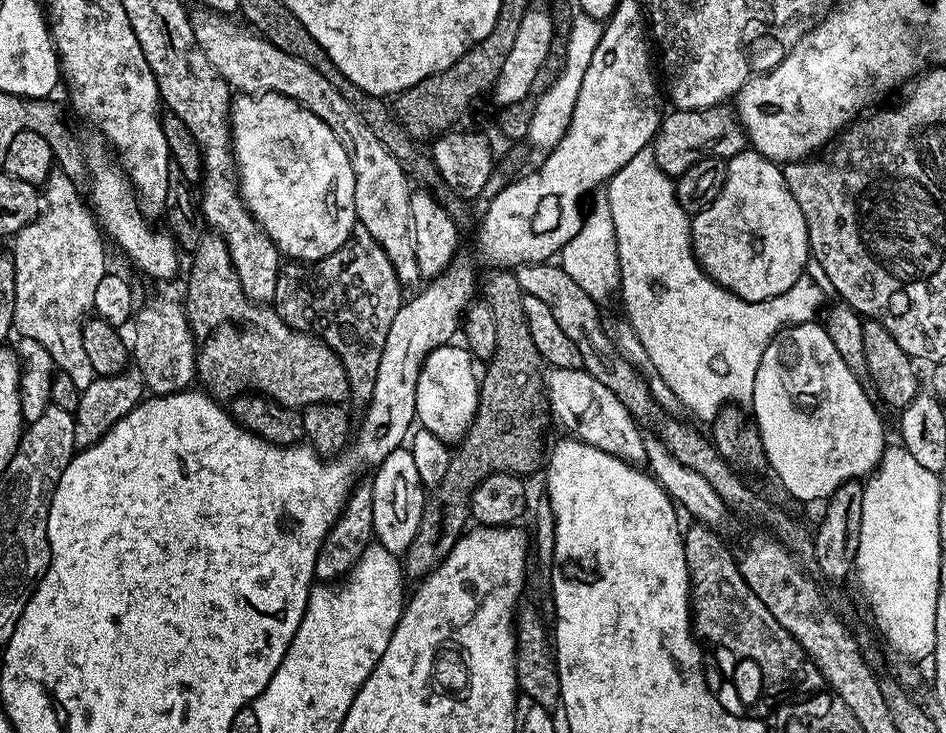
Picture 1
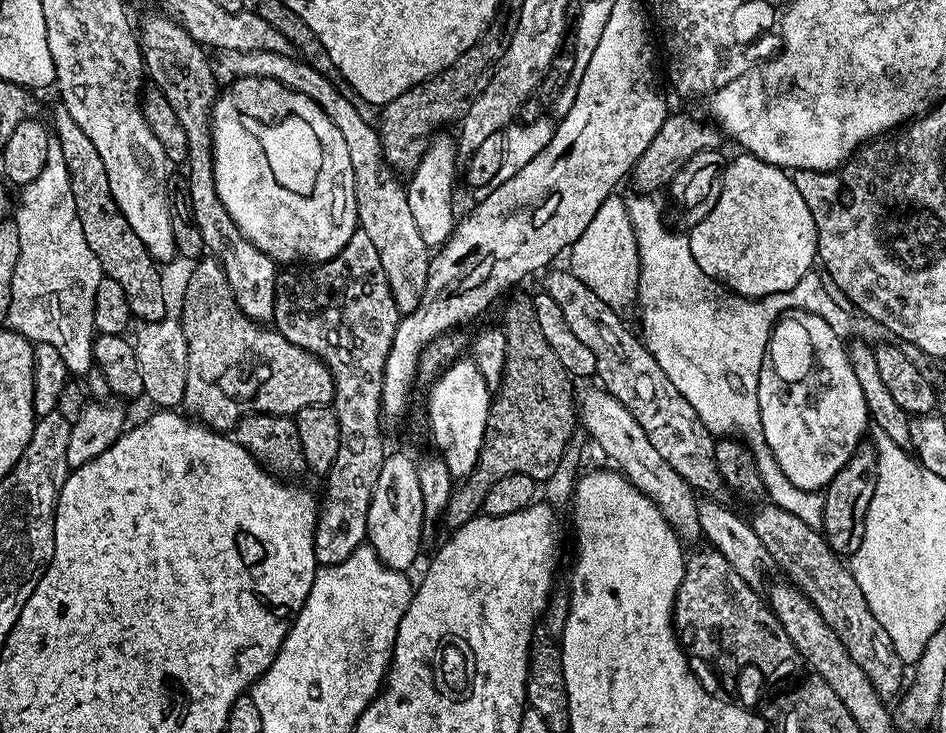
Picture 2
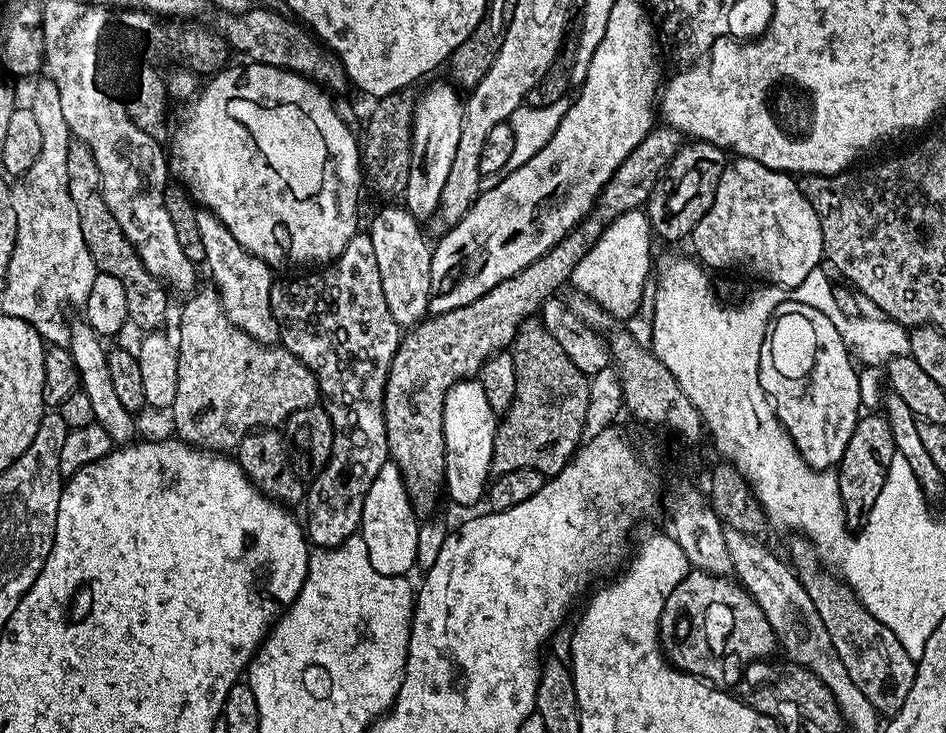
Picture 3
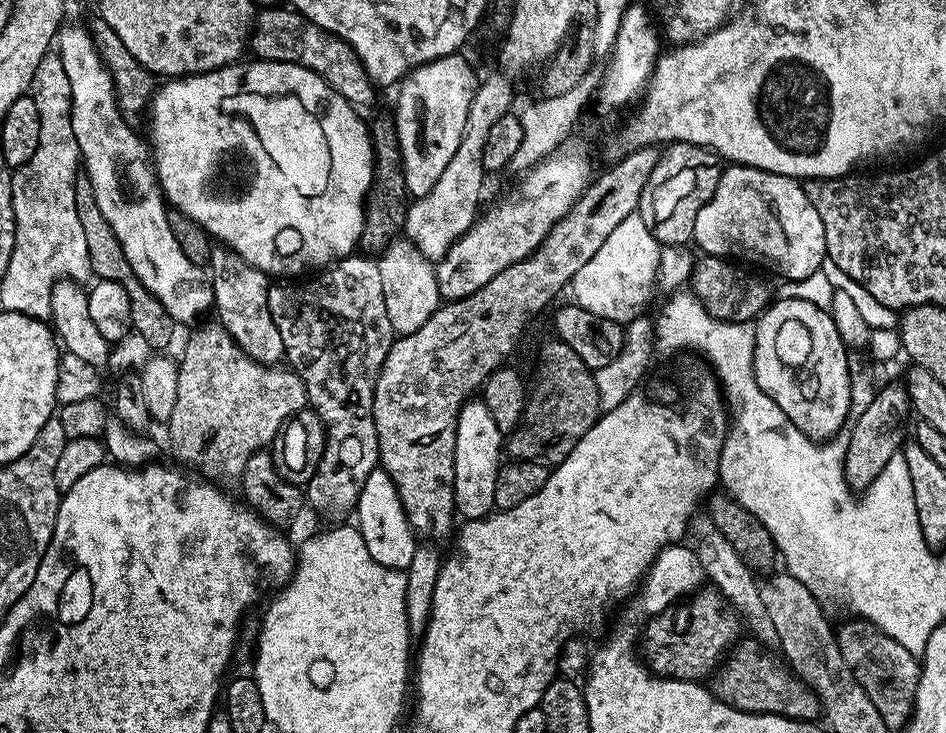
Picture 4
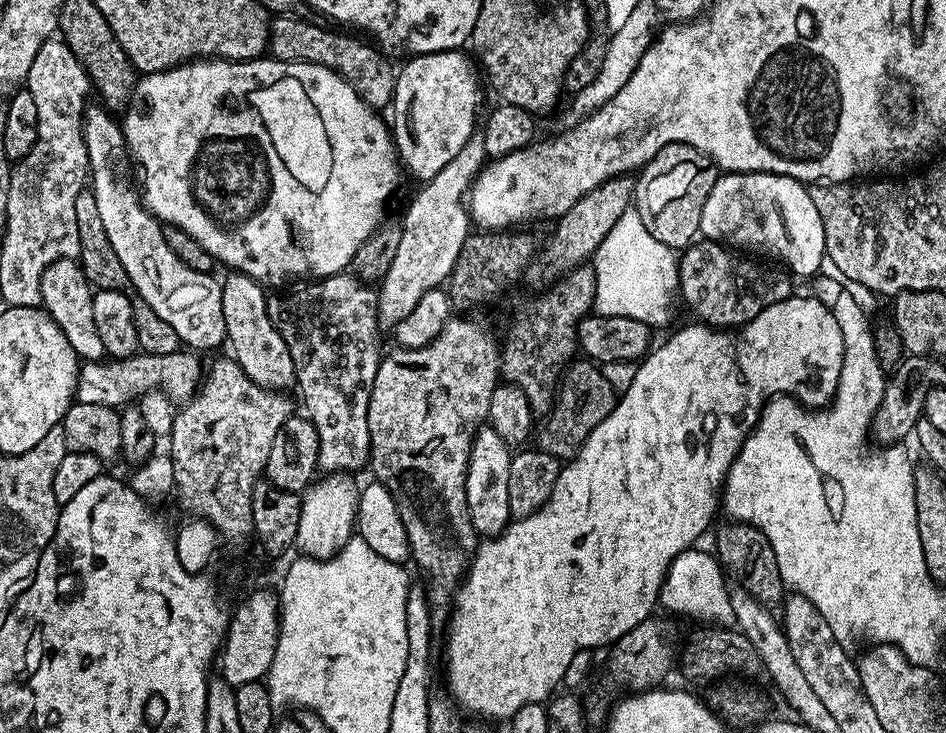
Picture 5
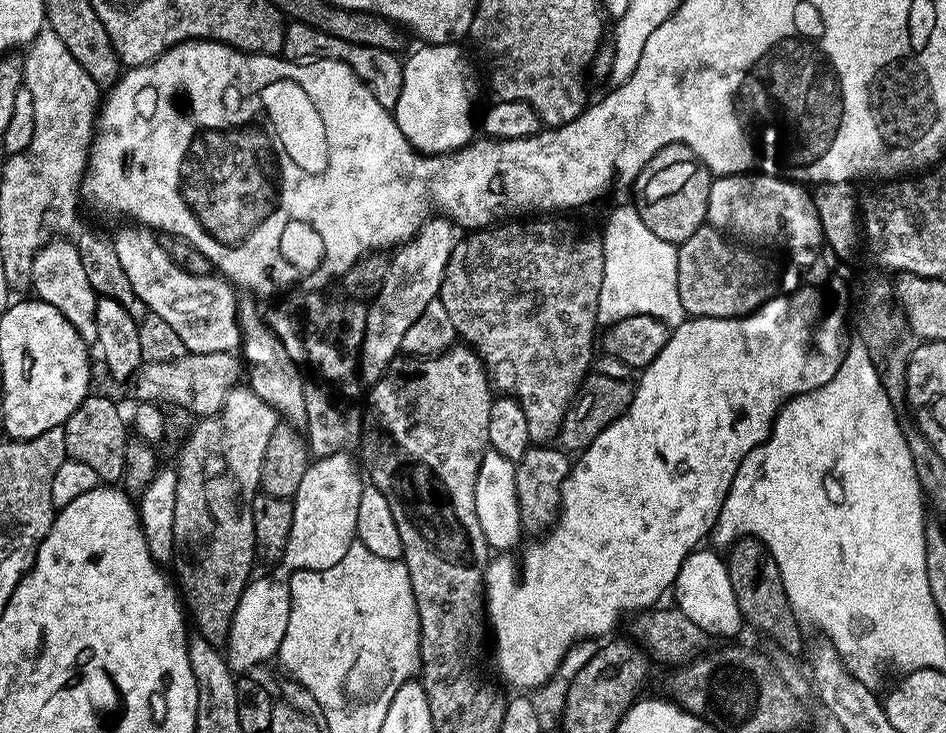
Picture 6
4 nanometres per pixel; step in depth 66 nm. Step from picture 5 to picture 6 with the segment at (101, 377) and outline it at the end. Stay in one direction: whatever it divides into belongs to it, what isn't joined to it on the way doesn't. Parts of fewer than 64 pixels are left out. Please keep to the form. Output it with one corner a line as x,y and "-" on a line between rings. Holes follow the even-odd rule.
188,352
180,360
170,362
145,363
134,377
136,383
136,400
140,402
163,402
169,400
188,412
193,412
193,417
203,418
214,416
224,406
224,400
231,388
237,387
242,380
242,360
236,352
219,352
218,354
198,354

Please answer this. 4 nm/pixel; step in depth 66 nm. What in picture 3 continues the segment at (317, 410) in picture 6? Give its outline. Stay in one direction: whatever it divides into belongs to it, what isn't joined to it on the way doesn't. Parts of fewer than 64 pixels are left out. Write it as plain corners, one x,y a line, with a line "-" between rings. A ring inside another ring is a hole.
371,235
353,236
344,247
343,254
335,257
327,266
309,272
312,272
309,276
296,276
293,280
277,279
270,290
270,306
278,322
279,343
316,376
320,387
319,399
326,414
330,414
332,453
328,464
318,475
311,477
306,488
306,535
317,549
327,550
337,548
346,542
346,538
359,533
362,506
370,490
370,482
374,482
374,478
378,478
378,470
389,463
384,387
402,339
402,328
394,322
390,306
386,306
386,294
382,294
382,278
378,274
378,258
374,254

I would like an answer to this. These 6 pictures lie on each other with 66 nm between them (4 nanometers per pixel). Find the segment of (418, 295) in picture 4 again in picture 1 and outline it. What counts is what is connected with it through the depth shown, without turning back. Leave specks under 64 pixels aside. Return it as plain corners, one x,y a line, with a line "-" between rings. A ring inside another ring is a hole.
212,19
216,20
195,21
196,41
200,44
202,54
210,58
210,66
218,70
229,89
240,94
277,92
289,96
291,100
296,100
306,110
322,118
322,122
326,122
330,130
334,130
354,170
354,210
359,227
370,230
378,246
382,246
386,258
390,258
394,266
394,274
401,289
415,289
422,277
410,214
410,198
414,188
398,158
394,158
394,154
390,154
390,150
386,150
386,146
382,146
378,138
374,138
370,126
366,126
366,122
362,122
362,118
354,114
354,106
350,106
350,102
346,102
346,98
342,98
342,94
338,94
338,90
334,90
334,86
330,86
330,82
326,82
326,78
322,78
322,74
314,70
314,66
306,66
306,62
290,58
290,54
278,50
278,46
259,34
232,28
228,21
231,19

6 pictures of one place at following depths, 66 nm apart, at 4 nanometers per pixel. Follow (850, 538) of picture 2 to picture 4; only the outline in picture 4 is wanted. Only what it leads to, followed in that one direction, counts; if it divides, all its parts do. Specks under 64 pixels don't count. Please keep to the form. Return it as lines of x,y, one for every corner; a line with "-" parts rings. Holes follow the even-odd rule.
903,383
888,384
881,387
875,398
855,417
851,425
852,434
847,435
848,449
844,455
844,477
849,488
863,490
868,488
882,474
895,452
901,451
902,439
896,427
904,415
909,415
908,390

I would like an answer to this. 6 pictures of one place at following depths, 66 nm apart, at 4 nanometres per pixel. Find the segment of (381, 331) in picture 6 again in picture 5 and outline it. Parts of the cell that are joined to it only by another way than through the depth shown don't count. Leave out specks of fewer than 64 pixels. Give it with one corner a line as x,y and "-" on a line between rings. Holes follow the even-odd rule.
473,134
434,174
434,178
423,185
424,188
412,200
412,205
404,212
404,220
400,224
402,242
398,242
398,254
394,254
394,262
390,262
390,270
378,284
376,312
380,315
381,325
394,326
426,294
431,288
439,288
451,277
460,251
470,235
470,217
465,204
476,173
484,167
484,137

